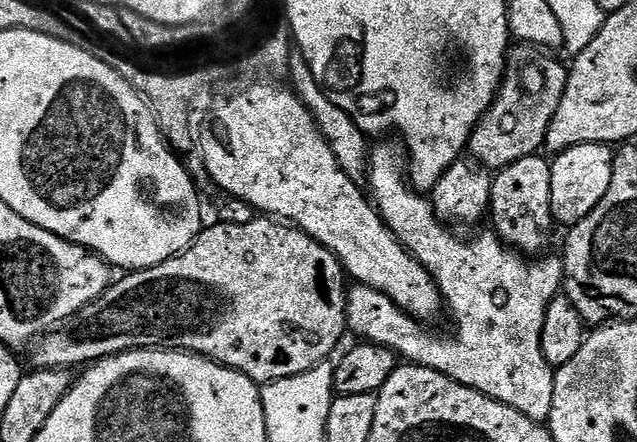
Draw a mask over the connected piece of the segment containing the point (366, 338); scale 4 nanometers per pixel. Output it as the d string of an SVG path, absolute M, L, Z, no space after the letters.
M375 144L371 148L368 193L382 217L382 222L390 228L395 239L430 272L432 279L438 284L445 308L454 316L454 333L433 333L430 330L433 328L396 307L396 303L392 303L388 295L359 284L355 284L346 294L346 323L349 332L355 333L358 336L355 338L363 342L379 345L381 349L390 349L403 362L440 371L448 379L472 387L520 411L520 415L528 415L528 419L549 422L556 369L548 363L548 359L544 359L542 332L544 315L564 285L562 257L542 255L531 259L505 245L493 231L482 233L471 241L457 237L453 228L438 220L433 204L427 198L425 201L422 198L425 196L410 184L403 154L400 151L399 153L390 145Z

